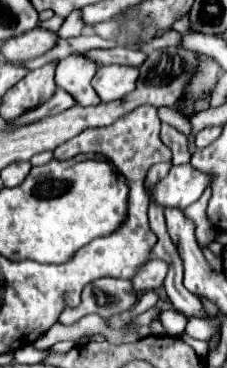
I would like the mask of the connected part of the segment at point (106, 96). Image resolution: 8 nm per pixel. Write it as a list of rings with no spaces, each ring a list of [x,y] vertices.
[[[103,65],[97,69],[93,87],[101,97],[101,101],[111,103],[133,93],[137,87],[137,79],[139,79],[139,69],[135,67]]]

